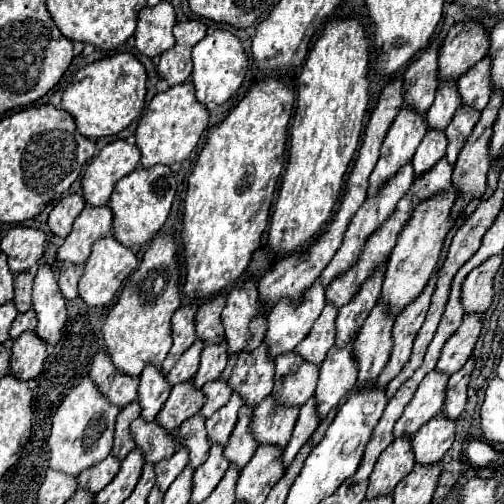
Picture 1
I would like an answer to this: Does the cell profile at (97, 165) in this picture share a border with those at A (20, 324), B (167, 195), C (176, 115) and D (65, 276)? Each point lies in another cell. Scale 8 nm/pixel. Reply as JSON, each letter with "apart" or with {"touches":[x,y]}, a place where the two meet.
{"A":"apart","B":{"touches":[117,181]},"C":{"touches":[139,153]},"D":"apart"}

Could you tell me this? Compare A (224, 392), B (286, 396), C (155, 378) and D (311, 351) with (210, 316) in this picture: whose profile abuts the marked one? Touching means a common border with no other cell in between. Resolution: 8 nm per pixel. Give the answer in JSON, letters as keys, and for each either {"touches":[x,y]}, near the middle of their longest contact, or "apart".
{"A":"apart","B":"apart","C":"apart","D":"apart"}

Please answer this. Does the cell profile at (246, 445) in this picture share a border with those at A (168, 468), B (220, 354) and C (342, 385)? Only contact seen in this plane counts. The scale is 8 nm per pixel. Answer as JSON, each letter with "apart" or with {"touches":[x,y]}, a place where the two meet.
{"A":"apart","B":"apart","C":"apart"}

